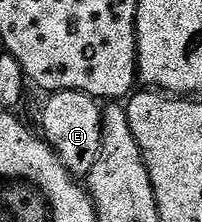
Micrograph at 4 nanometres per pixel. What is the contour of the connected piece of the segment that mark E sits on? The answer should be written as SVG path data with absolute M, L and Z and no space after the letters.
M60 91L49 94L45 99L41 136L75 179L89 178L92 167L96 167L96 159L100 159L103 106L80 91Z

